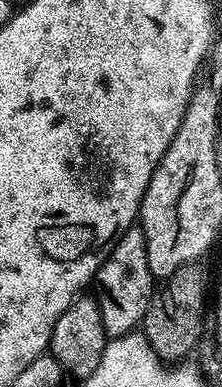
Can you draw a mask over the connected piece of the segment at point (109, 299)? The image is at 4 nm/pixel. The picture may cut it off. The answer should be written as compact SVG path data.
M132 224L120 233L106 251L103 263L100 264L93 279L93 297L99 303L101 320L105 324L105 332L108 336L130 334L142 323L147 305L153 297L151 285L153 279L143 227Z

